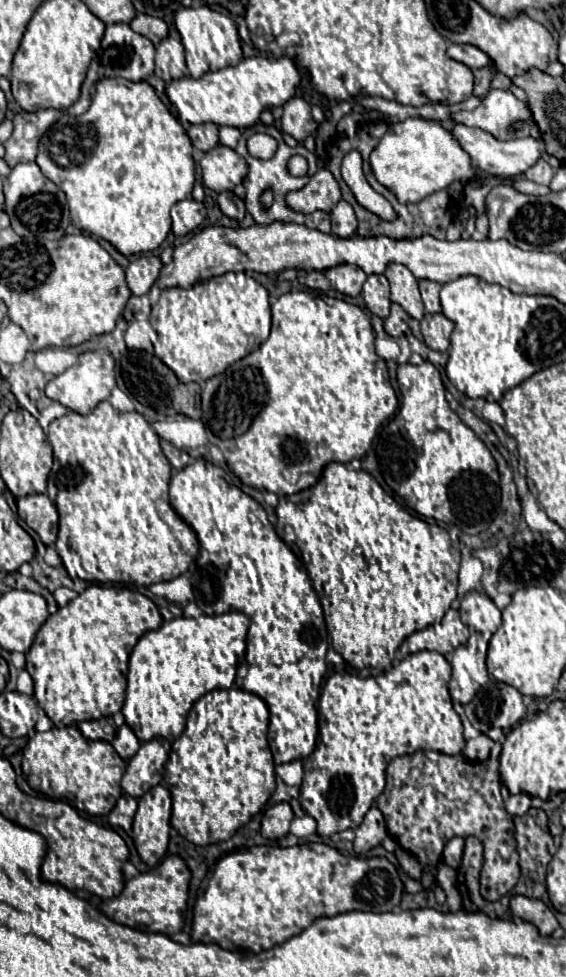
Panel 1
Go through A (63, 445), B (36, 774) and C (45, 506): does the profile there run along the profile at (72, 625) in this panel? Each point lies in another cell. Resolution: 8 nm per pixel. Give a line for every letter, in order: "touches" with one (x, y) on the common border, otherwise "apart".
A: touches (128, 585)
B: touches (60, 727)
C: apart

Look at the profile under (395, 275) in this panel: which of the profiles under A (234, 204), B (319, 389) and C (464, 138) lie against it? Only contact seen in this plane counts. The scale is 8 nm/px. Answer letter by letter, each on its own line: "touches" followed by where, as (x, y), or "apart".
A: apart
B: apart
C: apart

